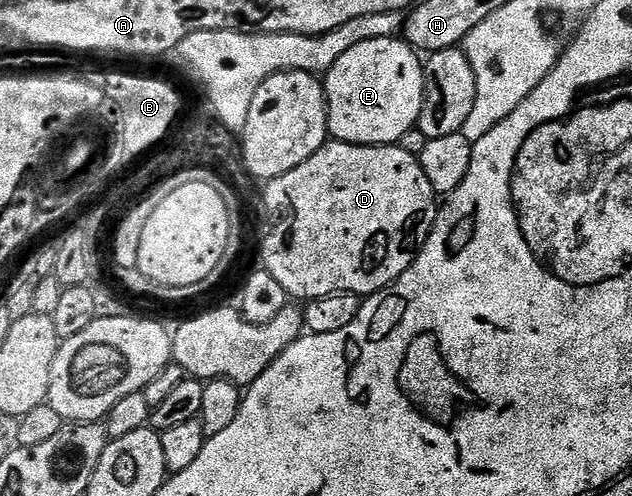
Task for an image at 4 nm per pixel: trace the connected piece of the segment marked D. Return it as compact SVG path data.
M328 140L316 154L309 156L309 160L305 160L305 164L297 164L297 168L285 172L285 176L270 179L266 186L267 210L269 213L275 214L275 223L272 224L271 231L268 232L267 239L263 242L261 266L262 269L272 274L292 299L310 300L330 294L358 294L360 296L376 294L378 290L387 287L390 282L396 282L401 276L401 272L405 272L405 268L409 268L409 264L413 264L413 260L419 254L425 240L431 235L435 218L439 215L440 203L437 201L435 189L433 184L429 184L429 179L426 178L418 157L405 152L397 144L393 146L354 146L348 142Z

